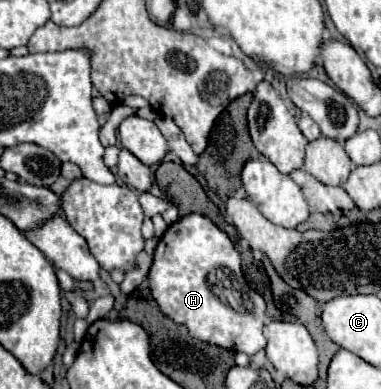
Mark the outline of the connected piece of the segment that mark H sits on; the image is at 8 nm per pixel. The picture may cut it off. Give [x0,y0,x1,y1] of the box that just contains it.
[150,215,268,355]

